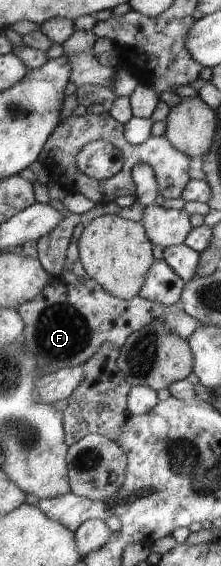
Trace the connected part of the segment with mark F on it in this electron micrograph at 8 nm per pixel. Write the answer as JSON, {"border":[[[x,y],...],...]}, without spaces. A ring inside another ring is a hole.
{"border":[[[51,277],[48,286],[34,300],[19,306],[18,312],[25,322],[22,336],[23,348],[37,362],[36,382],[48,374],[54,374],[64,369],[75,369],[83,365],[108,341],[116,343],[122,348],[132,333],[143,329],[151,322],[162,319],[170,330],[185,339],[189,339],[203,325],[197,318],[189,315],[181,304],[167,307],[159,302],[143,299],[140,295],[130,300],[121,299],[111,295],[90,277],[80,278],[76,284],[70,284],[60,277]]]}

